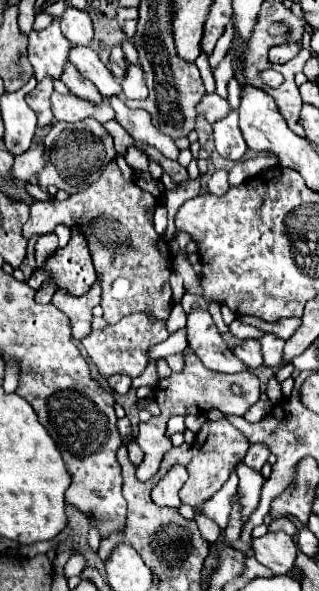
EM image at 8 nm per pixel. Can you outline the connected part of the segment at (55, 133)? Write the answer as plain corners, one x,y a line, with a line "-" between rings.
83,119
73,125
65,123
55,123
51,131
45,137
45,169
37,175
41,187
55,185
57,189
63,189
67,193
79,193
81,189
87,189
89,183
95,183
105,165
113,161
115,149
113,149
113,139
105,131
105,127
95,121
95,119

